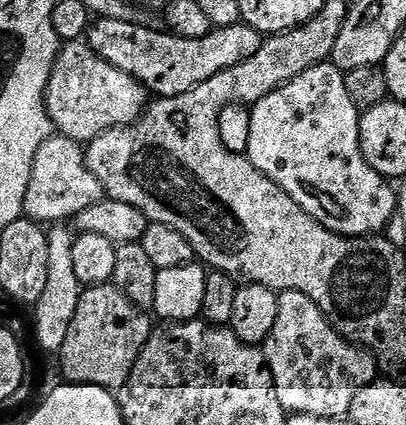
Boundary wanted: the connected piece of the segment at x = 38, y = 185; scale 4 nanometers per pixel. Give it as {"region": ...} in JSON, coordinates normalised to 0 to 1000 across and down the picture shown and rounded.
{"region":[[[153,318],[133,320],[118,332],[113,325],[86,358],[81,402],[57,471],[59,504],[74,518],[116,534],[165,525],[155,520],[190,508],[192,501],[212,504],[259,464],[241,412],[214,391],[214,369],[204,362],[207,344]]]}

